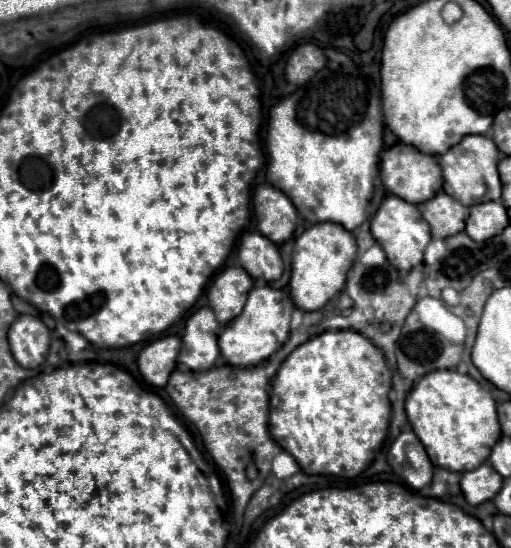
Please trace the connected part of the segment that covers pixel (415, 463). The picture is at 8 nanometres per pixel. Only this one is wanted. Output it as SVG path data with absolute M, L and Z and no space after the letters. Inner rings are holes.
M403 430L389 448L387 462L413 490L425 488L433 478L433 464L413 430Z

